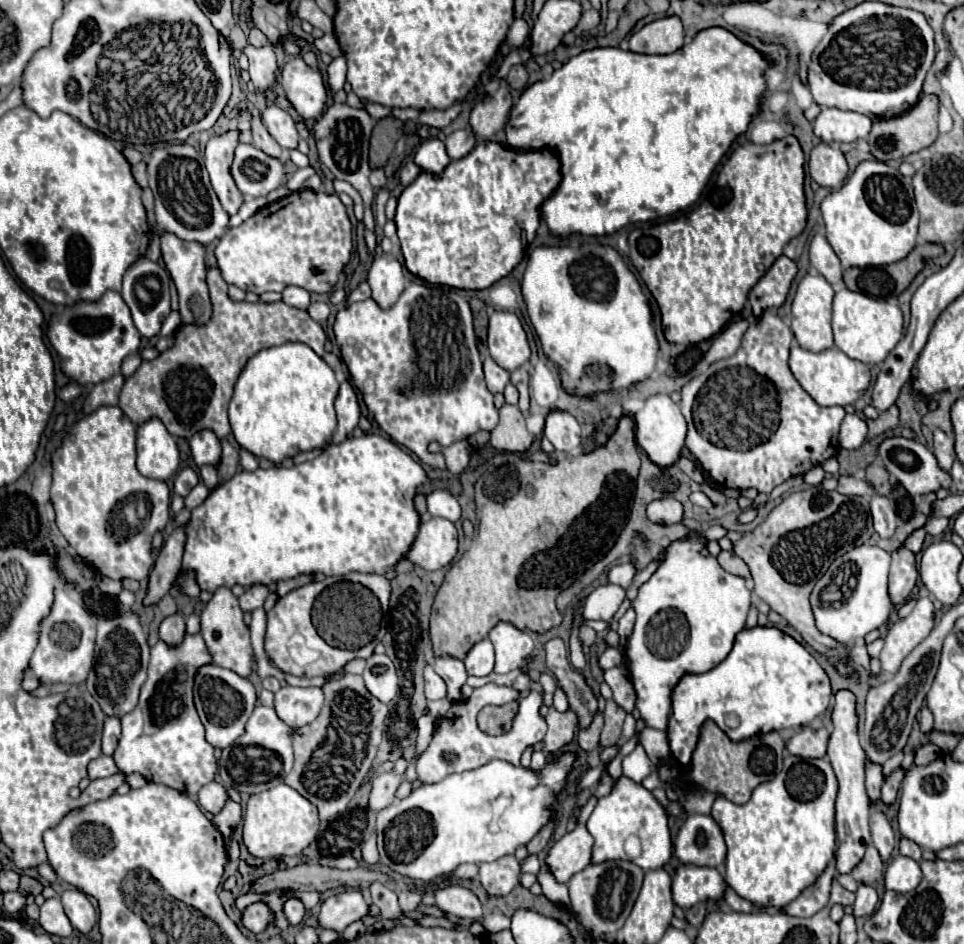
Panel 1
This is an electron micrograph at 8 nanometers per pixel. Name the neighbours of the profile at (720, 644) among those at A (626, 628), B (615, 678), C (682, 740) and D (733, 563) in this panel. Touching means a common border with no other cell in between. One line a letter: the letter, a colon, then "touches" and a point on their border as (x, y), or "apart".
A: touches (632, 630)
B: touches (633, 687)
C: touches (699, 672)
D: touches (731, 573)

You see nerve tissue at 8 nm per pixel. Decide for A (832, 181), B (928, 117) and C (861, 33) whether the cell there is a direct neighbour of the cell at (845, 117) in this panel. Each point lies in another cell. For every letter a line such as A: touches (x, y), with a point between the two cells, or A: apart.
A: touches (830, 143)
B: touches (870, 129)
C: touches (849, 110)

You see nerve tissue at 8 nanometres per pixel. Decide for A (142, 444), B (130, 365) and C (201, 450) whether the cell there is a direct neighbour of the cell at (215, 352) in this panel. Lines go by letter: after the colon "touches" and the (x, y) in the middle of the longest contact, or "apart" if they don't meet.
A: touches (161, 422)
B: touches (135, 371)
C: touches (209, 430)

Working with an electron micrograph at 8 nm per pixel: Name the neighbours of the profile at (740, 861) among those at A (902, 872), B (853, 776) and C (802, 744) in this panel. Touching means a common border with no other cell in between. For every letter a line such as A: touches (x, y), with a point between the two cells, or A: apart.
A: apart
B: touches (834, 804)
C: touches (806, 758)

